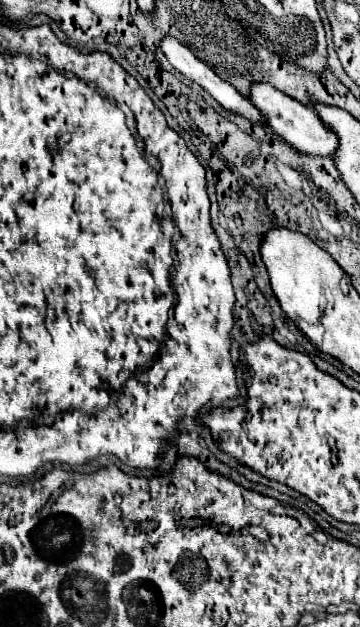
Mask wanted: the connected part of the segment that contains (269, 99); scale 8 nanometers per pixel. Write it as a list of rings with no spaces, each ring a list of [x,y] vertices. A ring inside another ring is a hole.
[[[253,82],[249,88],[249,102],[261,112],[265,124],[279,134],[287,144],[295,146],[301,152],[307,154],[317,154],[317,156],[333,156],[337,150],[337,138],[333,136],[331,130],[327,130],[323,126],[323,122],[319,120],[319,116],[315,114],[313,108],[289,98],[287,94],[279,92],[277,88],[273,88],[271,84],[265,82]]]

